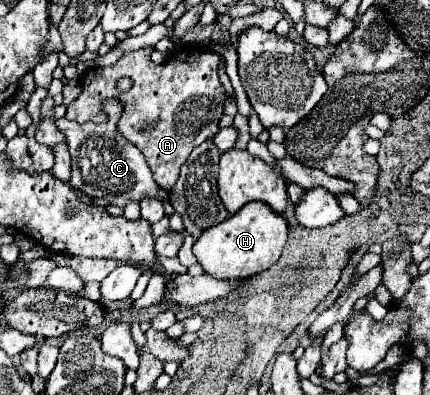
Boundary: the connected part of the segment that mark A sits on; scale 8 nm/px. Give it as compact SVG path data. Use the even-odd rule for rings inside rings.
M195 44L183 46L177 56L163 64L151 60L151 48L129 52L115 66L91 68L81 78L83 90L79 98L67 106L65 118L75 122L107 122L107 116L99 110L99 102L105 98L123 100L125 110L123 124L117 124L119 134L143 152L155 182L165 190L171 190L179 178L181 164L189 158L191 150L219 132L225 98L225 88L217 74L219 62L221 58L217 54ZM125 76L133 80L133 86L127 92L119 92L117 82Z

